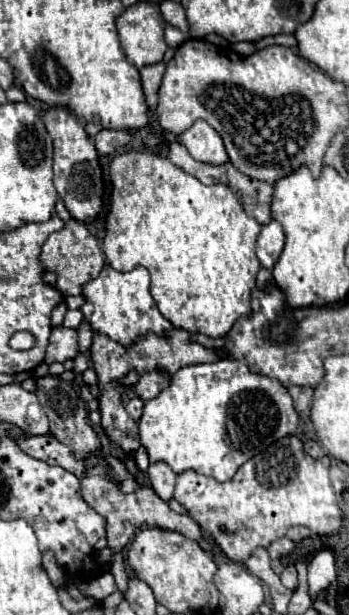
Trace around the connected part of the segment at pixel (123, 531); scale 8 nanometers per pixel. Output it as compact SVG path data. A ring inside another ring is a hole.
M103 466L87 468L85 478L81 478L81 494L89 506L93 506L101 516L107 518L107 540L109 540L109 548L113 548L113 550L115 548L123 550L127 546L127 542L134 537L137 528L143 526L142 524L165 528L165 530L177 530L177 532L185 534L187 538L197 540L201 546L207 546L199 524L191 516L181 516L181 514L173 512L167 506L167 502L163 502L151 488L145 488L145 486L141 486L139 490L130 494L121 494L117 482L110 474L107 474L107 470Z

